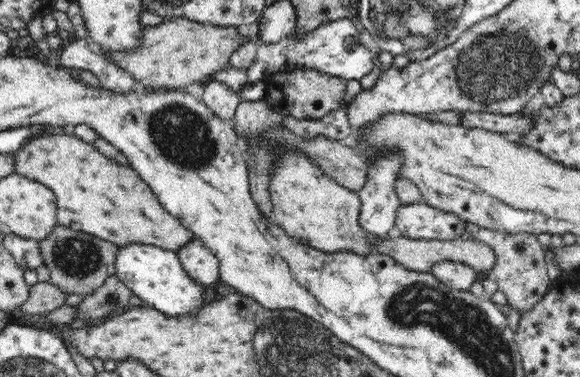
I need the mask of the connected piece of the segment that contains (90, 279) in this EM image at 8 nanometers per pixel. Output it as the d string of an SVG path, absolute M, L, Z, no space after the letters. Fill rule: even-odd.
M57 225L54 231L39 240L45 266L50 270L49 282L66 294L91 294L110 277L117 276L115 257L118 246L96 236Z

